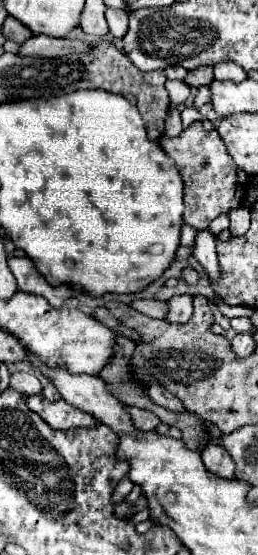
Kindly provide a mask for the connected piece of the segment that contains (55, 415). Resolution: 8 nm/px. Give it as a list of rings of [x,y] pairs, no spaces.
[[[30,395],[28,407],[38,413],[52,429],[72,429],[72,427],[96,427],[98,421],[94,421],[90,415],[86,415],[80,409],[74,409],[72,405],[60,401],[48,401],[44,395]]]

